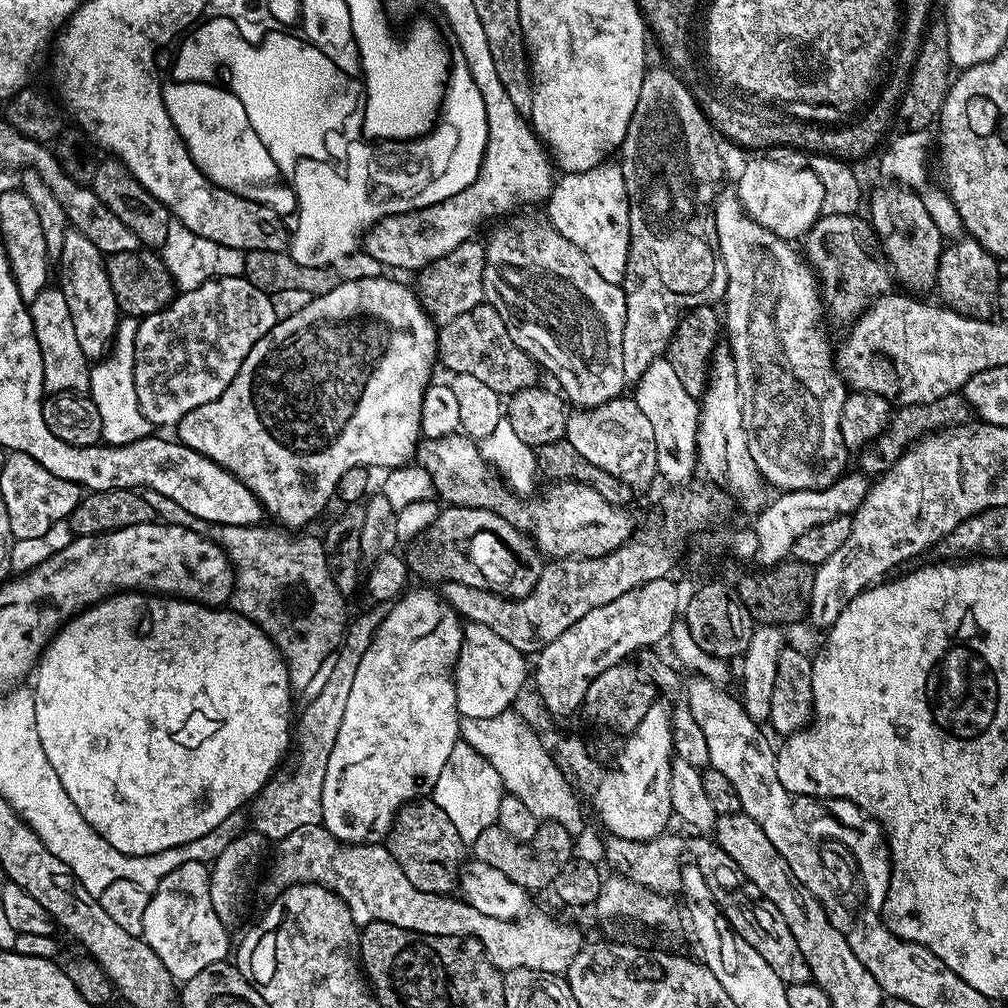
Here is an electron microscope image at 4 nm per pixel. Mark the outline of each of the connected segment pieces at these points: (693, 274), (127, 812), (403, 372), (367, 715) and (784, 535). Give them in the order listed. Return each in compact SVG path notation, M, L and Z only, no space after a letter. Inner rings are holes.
M649 67L644 74L642 82L642 94L638 98L638 106L630 118L630 126L626 130L626 138L618 149L618 163L622 170L622 178L626 178L626 198L630 210L630 250L626 258L626 270L624 271L624 297L626 298L626 330L622 330L622 370L624 379L635 382L650 366L650 362L661 359L668 351L668 343L681 316L692 308L703 304L715 305L723 301L724 291L728 288L728 279L724 269L724 260L720 256L718 246L718 230L716 229L716 197L718 187L716 183L720 180L720 148L716 145L717 133L712 131L712 123L704 116L704 108L695 100L693 89L671 67L664 68Z
M138 591L109 596L85 608L79 616L73 616L48 641L40 663L34 669L35 676L38 738L42 738L42 750L46 750L46 758L50 758L54 774L58 774L58 782L62 782L66 794L70 794L70 802L74 802L78 814L86 818L88 825L99 836L106 838L114 850L124 850L131 856L158 854L210 834L230 814L241 811L260 795L269 780L277 775L281 767L280 759L289 755L294 740L294 689L288 680L288 663L276 644L258 625L224 606L210 608L206 604L195 604L193 600Z
M381 274L379 276L364 276L359 280L344 280L338 286L334 286L334 290L330 290L330 294L322 294L321 296L313 296L312 301L308 306L303 307L294 314L293 317L286 318L285 320L277 320L276 325L266 333L262 338L258 338L258 342L254 342L254 346L250 350L250 354L246 354L246 358L242 362L242 366L238 370L238 374L234 378L234 382L230 382L230 386L226 386L226 390L214 402L206 402L206 406L198 406L198 410L190 410L190 414L186 414L186 418L182 418L178 425L178 439L180 443L190 446L194 450L198 450L198 454L210 457L218 466L222 466L230 474L234 474L240 481L244 483L257 498L260 499L260 505L264 507L265 513L269 517L277 516L281 525L287 526L292 530L300 530L303 524L311 522L315 516L320 516L324 512L324 507L328 503L333 503L336 487L338 486L338 478L342 478L342 474L346 474L346 470L350 470L354 466L362 466L368 468L371 466L373 469L382 468L381 470L389 470L393 468L400 468L407 465L409 461L415 457L417 452L417 445L422 440L422 433L420 430L420 411L422 410L422 398L424 397L424 389L428 387L432 376L432 364L437 363L438 357L436 355L436 334L438 331L437 325L432 323L432 317L428 315L420 306L420 301L416 299L413 289L408 288L404 284L399 284L396 280L387 280L387 275Z
M426 586L416 587L420 588L405 591L387 609L379 624L354 674L342 723L326 762L320 823L343 845L381 843L392 829L396 813L405 804L431 793L447 758L460 742L462 717L457 710L456 686L450 673L463 644L462 622L437 591Z
M852 470L837 479L826 488L811 488L783 492L777 499L771 499L766 506L755 515L752 529L757 538L755 561L770 566L788 556L792 551L792 544L807 530L834 518L853 515L864 502L866 495L865 473ZM853 471L853 472L852 472ZM852 472L852 473L851 473Z

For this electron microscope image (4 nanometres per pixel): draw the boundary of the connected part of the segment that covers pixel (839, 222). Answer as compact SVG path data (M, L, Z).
M821 215L802 238L802 252L812 265L822 289L822 300L832 307L832 316L838 323L853 321L877 296L883 296L893 286L894 277L881 249L872 245L873 227L859 215Z

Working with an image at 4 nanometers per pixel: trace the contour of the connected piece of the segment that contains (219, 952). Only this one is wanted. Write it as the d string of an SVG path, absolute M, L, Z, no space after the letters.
M182 862L178 870L170 870L149 895L146 915L142 917L144 941L162 958L162 966L170 970L173 980L183 982L202 974L206 966L225 959L229 929L214 914L210 902L210 868L202 862Z

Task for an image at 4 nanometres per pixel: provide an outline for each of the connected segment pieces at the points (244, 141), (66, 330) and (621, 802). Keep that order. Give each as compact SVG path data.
M174 84L174 94L176 108L174 104L172 121L174 124L180 124L180 132L184 132L184 140L188 140L192 156L200 160L200 168L206 168L206 172L214 180L220 180L220 184L228 184L242 195L248 195L257 205L275 209L280 215L285 214L288 210L288 200L284 200L280 192L284 192L288 184L276 184L274 188L272 180L268 180L268 164L272 164L268 160L272 158L266 148L262 150L262 144L258 142L254 132L250 132L250 126L238 100L224 92L198 84Z
M49 286L28 304L28 313L34 322L34 334L42 354L44 386L48 390L84 390L88 386L90 361L78 346L74 335L74 321L70 319L70 306L66 306L66 294L58 286Z
M657 702L646 710L646 718L627 737L624 749L616 760L616 768L609 767L594 799L596 812L604 823L606 833L622 839L650 840L666 832L668 819L674 813L671 806L671 764L673 713L669 705Z

